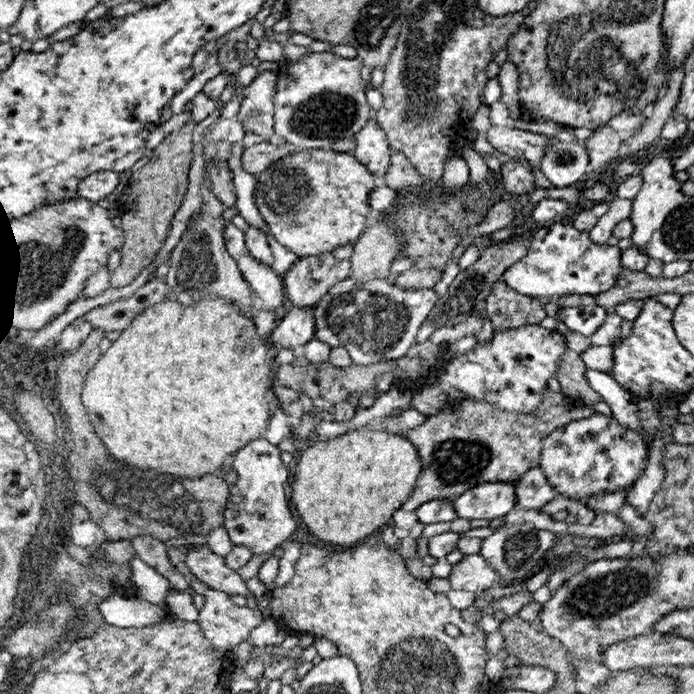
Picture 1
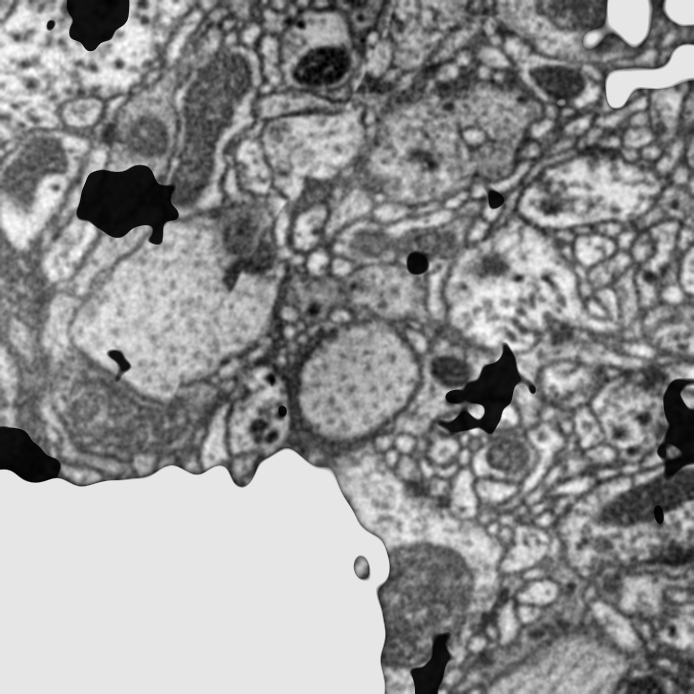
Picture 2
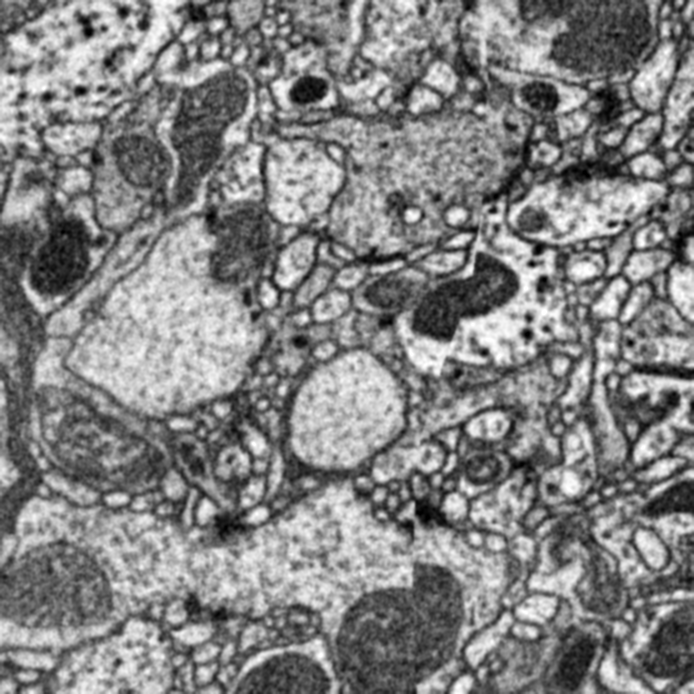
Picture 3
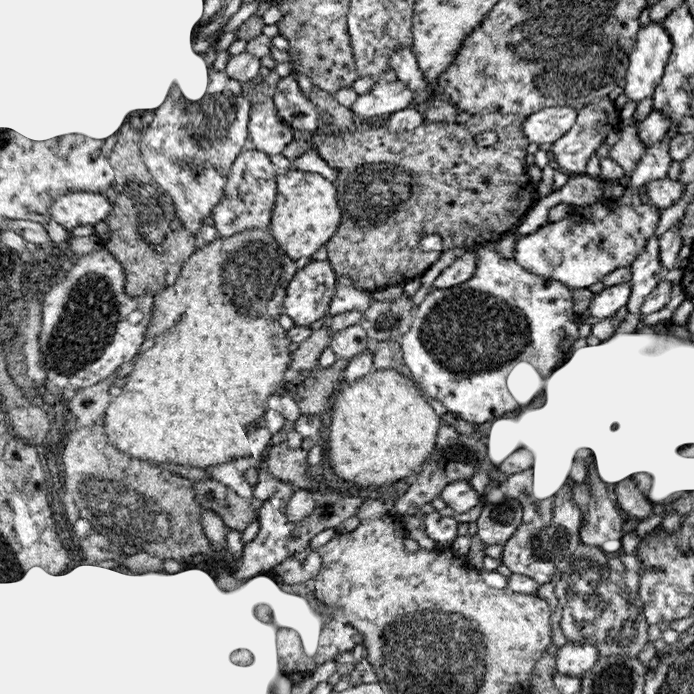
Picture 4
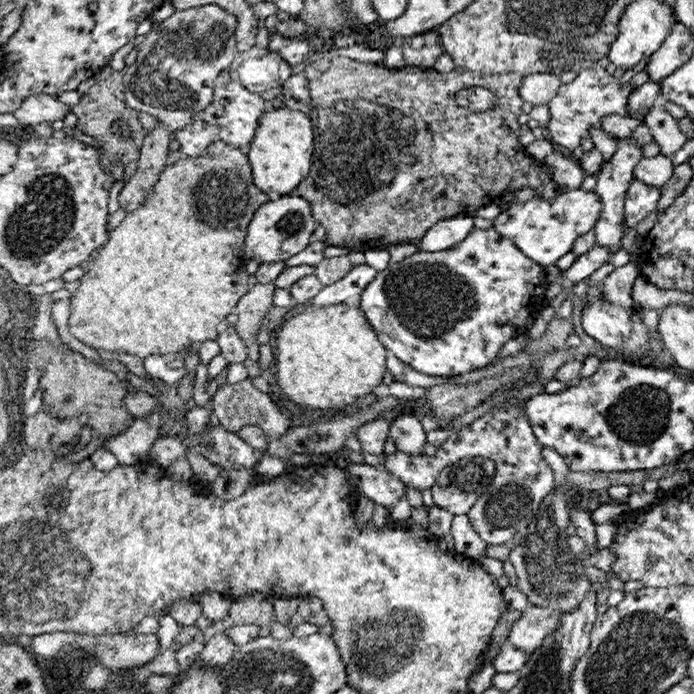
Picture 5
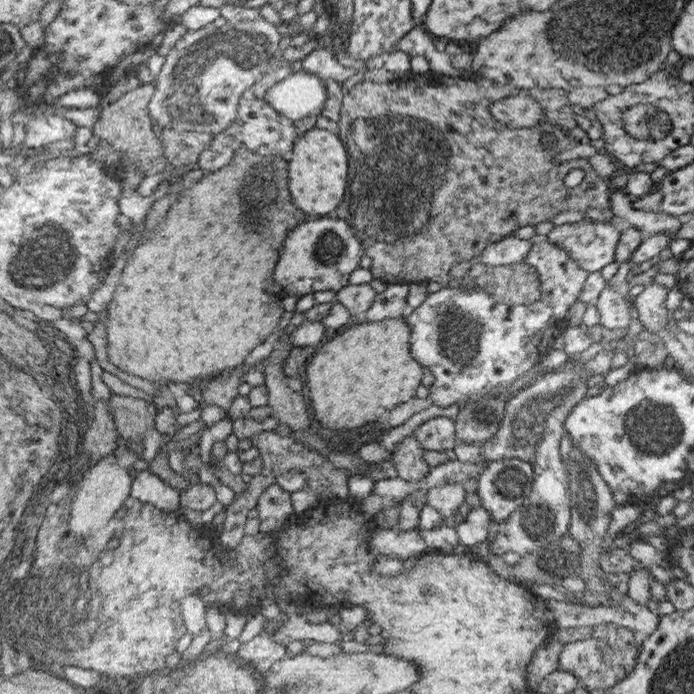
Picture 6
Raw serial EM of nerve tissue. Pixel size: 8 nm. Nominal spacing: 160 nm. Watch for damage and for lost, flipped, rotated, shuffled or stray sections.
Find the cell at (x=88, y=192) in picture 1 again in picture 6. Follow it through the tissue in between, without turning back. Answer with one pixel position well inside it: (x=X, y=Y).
(x=42, y=131)

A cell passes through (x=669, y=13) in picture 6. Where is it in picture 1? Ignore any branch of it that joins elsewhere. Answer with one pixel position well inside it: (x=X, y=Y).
(x=585, y=55)

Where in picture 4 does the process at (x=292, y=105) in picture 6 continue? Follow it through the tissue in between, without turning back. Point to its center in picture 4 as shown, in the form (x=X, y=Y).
(x=269, y=134)

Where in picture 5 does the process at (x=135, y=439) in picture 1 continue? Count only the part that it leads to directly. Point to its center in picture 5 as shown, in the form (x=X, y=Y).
(x=174, y=270)

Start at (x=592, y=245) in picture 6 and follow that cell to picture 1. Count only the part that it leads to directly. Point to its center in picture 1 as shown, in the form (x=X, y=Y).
(x=560, y=261)

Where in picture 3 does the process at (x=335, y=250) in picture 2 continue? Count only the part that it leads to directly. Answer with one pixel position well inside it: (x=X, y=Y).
(x=441, y=264)

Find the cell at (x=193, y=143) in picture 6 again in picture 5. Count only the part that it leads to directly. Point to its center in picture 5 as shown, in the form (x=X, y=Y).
(x=154, y=159)

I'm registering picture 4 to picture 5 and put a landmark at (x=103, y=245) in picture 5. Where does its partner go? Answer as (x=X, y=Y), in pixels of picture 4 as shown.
(x=155, y=344)

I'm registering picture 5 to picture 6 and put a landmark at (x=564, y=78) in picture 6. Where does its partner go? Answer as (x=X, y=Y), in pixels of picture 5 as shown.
(x=525, y=61)

